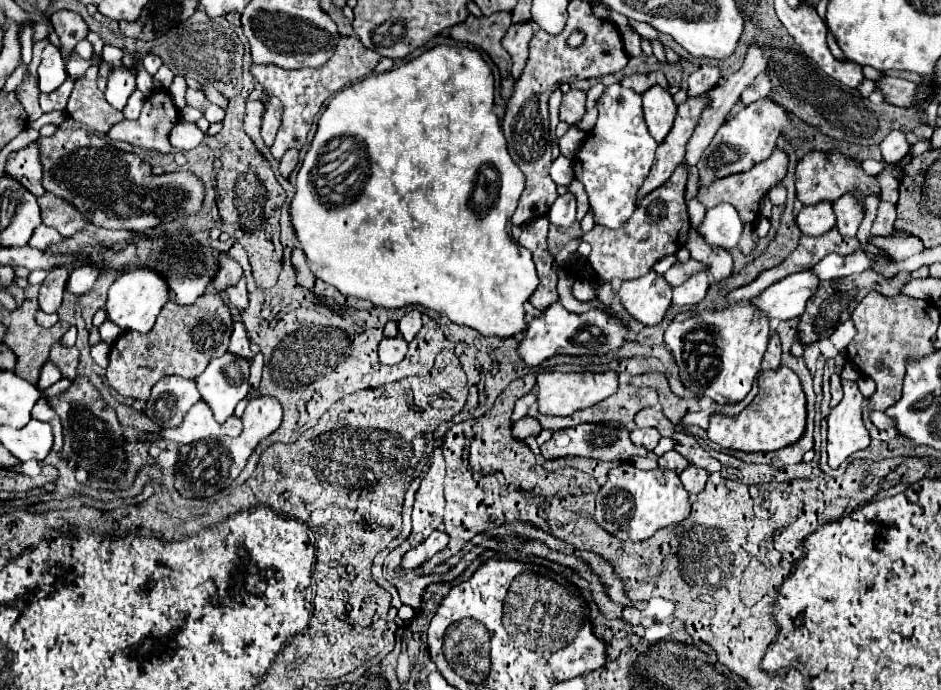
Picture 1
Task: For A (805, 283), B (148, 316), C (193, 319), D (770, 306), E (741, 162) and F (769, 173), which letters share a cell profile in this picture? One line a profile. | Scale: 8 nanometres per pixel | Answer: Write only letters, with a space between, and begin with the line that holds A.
A D
B
C
E
F

